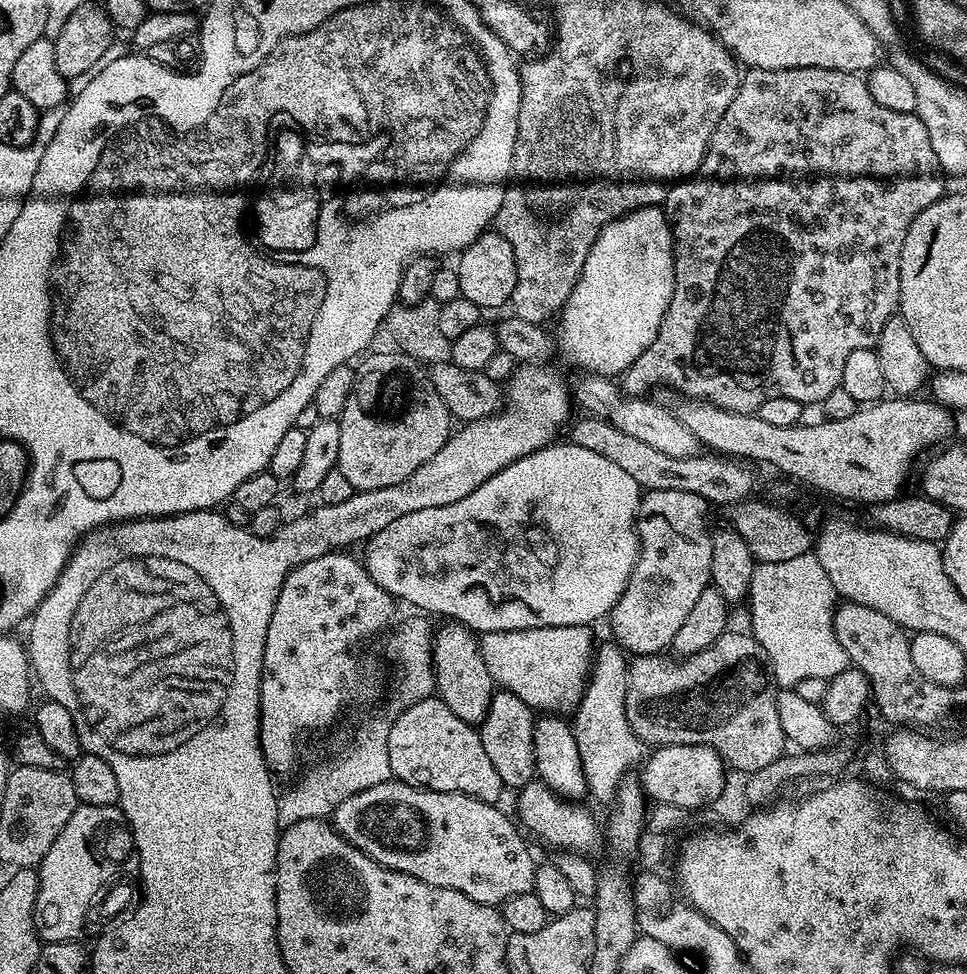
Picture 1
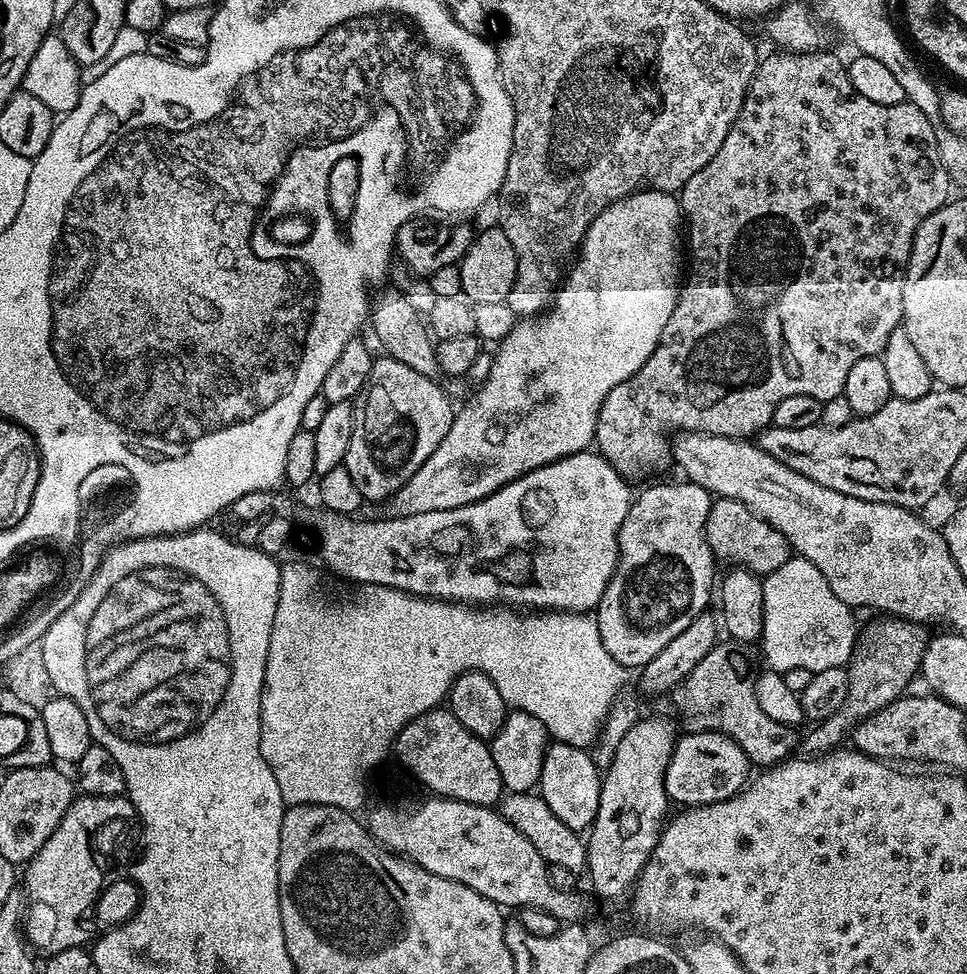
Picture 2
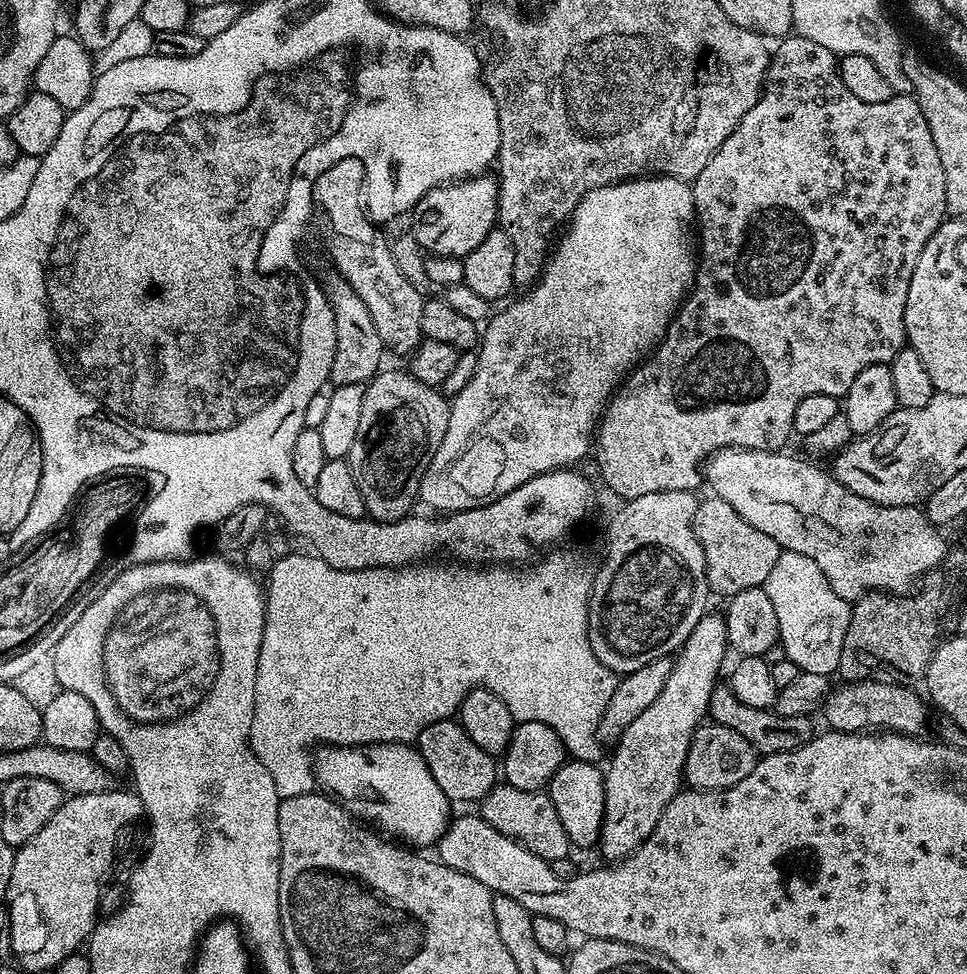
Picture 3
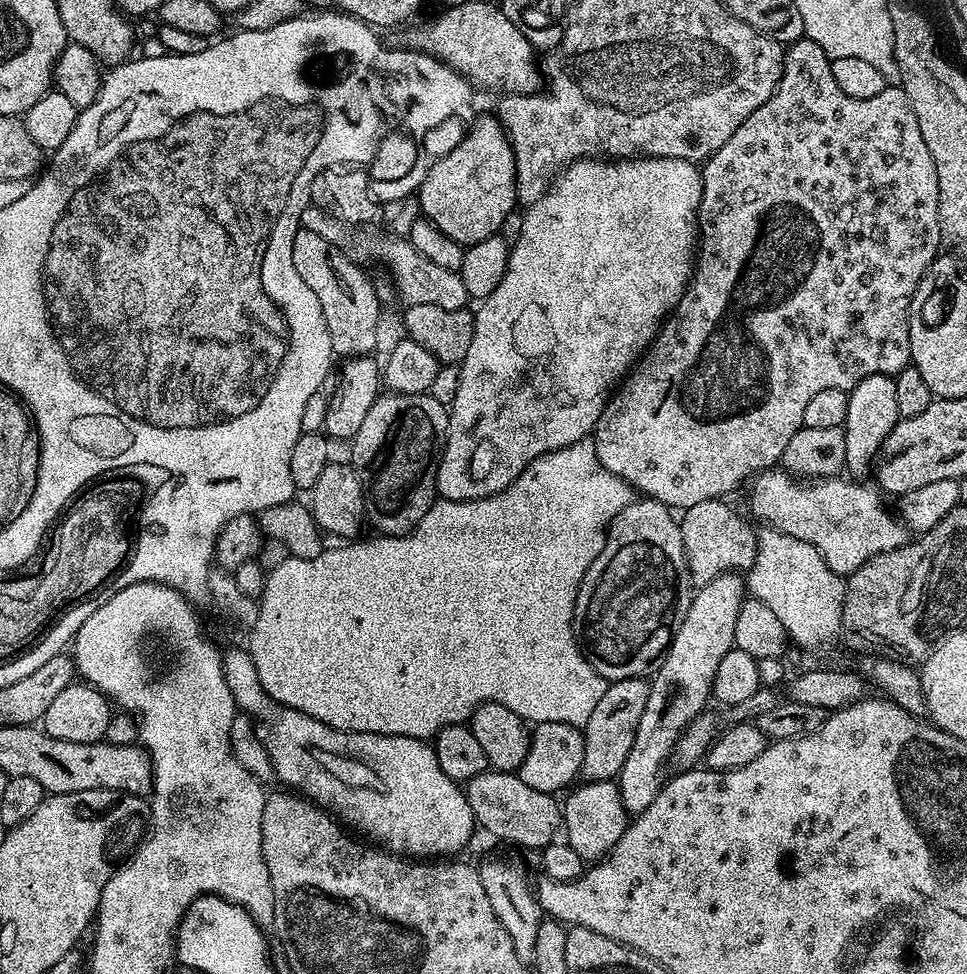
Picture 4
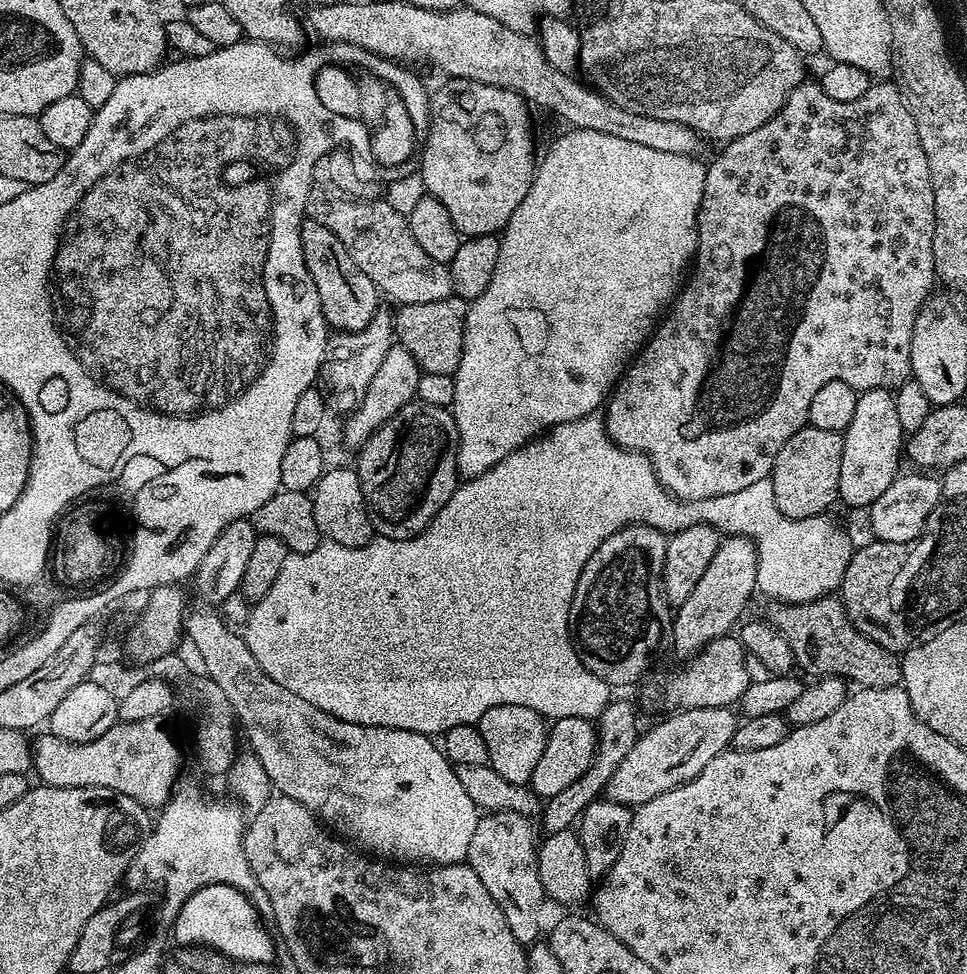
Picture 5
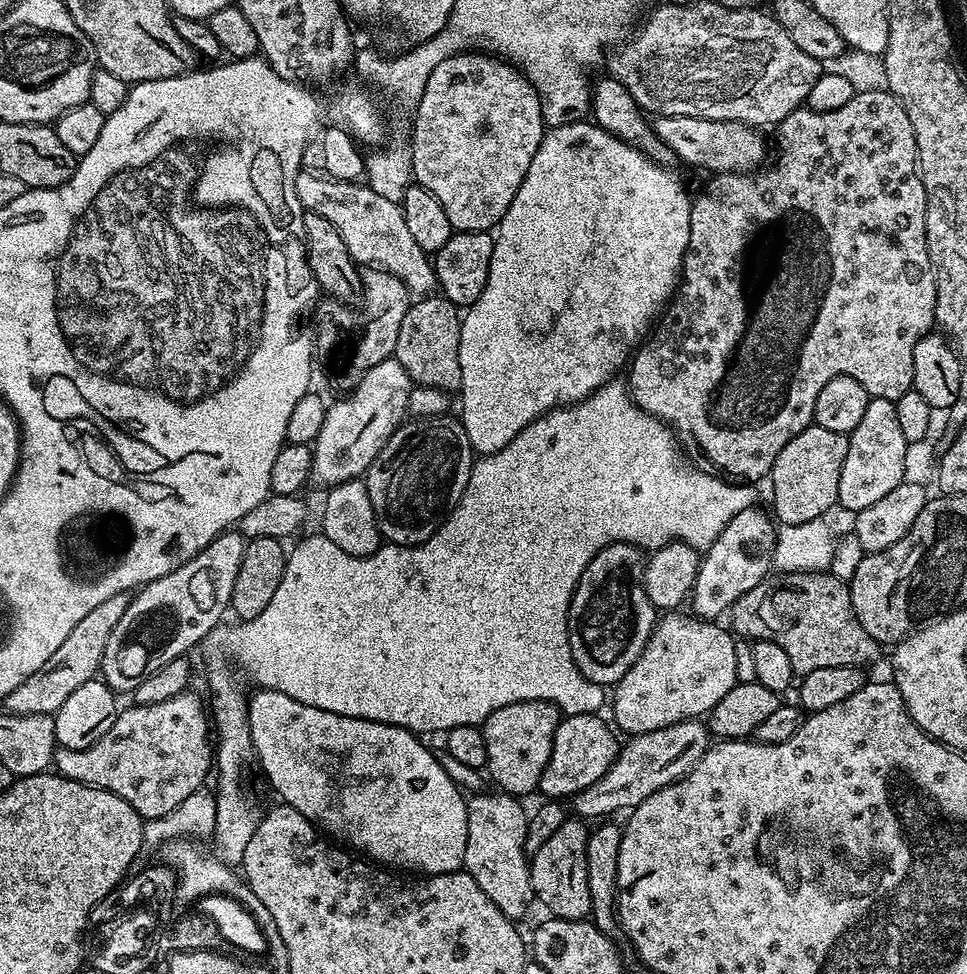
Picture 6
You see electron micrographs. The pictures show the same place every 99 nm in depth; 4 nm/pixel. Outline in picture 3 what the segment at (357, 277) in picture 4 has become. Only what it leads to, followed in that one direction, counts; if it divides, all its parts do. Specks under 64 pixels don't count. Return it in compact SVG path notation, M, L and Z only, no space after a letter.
M329 270L322 276L324 297L330 302L334 314L334 334L336 349L334 362L330 366L329 381L335 386L347 384L367 385L368 381L381 371L380 359L386 356L382 338L378 338L378 329L374 326L374 318L370 318L370 310L366 310L366 302L354 294L354 286L346 282L346 278L335 270Z

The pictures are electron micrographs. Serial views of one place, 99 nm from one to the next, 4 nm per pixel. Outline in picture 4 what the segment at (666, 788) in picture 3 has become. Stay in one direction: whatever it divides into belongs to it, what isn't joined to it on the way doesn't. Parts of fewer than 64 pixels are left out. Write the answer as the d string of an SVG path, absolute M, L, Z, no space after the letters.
M723 572L718 578L695 589L690 610L686 610L686 618L678 621L678 627L672 634L672 645L664 653L651 677L648 685L650 698L646 698L646 710L642 710L638 734L634 734L634 746L630 746L630 758L626 758L626 766L622 766L618 777L622 802L629 814L639 814L646 810L646 806L650 806L650 802L654 802L666 783L664 763L673 759L681 732L686 731L688 724L709 707L708 696L710 700L722 658L726 658L734 646L734 622L738 622L738 610L744 605L745 599L745 577L735 572Z

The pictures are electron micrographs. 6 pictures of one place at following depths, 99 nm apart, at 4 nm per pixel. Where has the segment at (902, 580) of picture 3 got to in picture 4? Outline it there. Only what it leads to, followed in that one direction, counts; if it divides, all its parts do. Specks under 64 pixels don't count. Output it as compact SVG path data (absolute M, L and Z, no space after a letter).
M769 470L767 472L761 472L759 476L755 477L751 481L750 487L752 487L752 512L760 520L765 520L769 529L781 532L782 534L790 534L790 538L798 538L802 542L806 542L810 546L814 546L814 550L818 550L818 554L822 554L822 558L826 562L826 566L830 566L830 570L834 570L840 576L847 577L849 574L858 571L863 564L870 562L870 558L874 558L878 554L886 554L890 550L898 550L909 543L910 533L904 526L903 520L899 515L894 514L883 504L881 493L877 491L875 487L867 488L864 482L857 482L855 479L847 478L829 478L827 480L805 480L803 478L797 478L792 475L791 472L785 472L783 470Z

